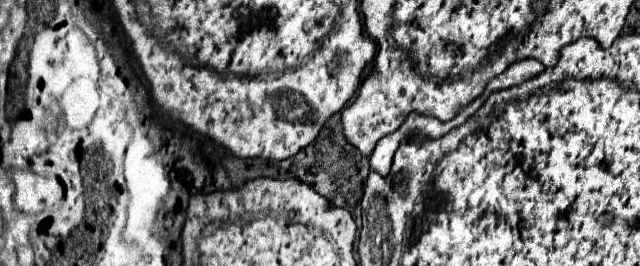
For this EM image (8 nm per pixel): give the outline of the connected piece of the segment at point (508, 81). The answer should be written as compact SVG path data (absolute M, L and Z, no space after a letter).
M519 60L519 62L511 64L503 74L499 74L497 78L493 78L487 84L487 88L485 88L483 94L489 98L489 94L493 94L495 90L519 86L519 82L525 82L527 78L535 78L535 74L541 74L543 70L545 70L545 66L539 60Z

